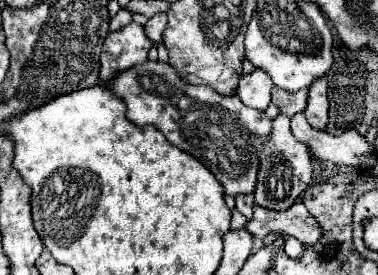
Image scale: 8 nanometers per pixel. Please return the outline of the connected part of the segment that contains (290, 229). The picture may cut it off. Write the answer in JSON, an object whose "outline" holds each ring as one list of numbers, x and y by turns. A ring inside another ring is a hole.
{"outline":[[296,202,286,212,254,206,254,218,246,224,246,230,258,240,264,240,270,232,286,232,288,236,294,236,302,244,310,246,318,244,322,238,322,228,316,222,312,224,312,216,302,202]]}

